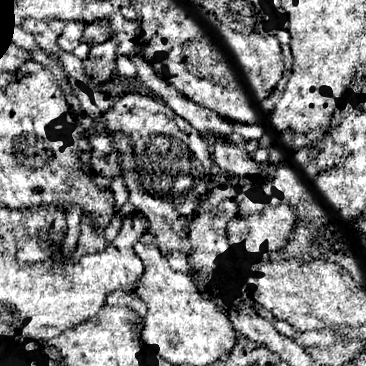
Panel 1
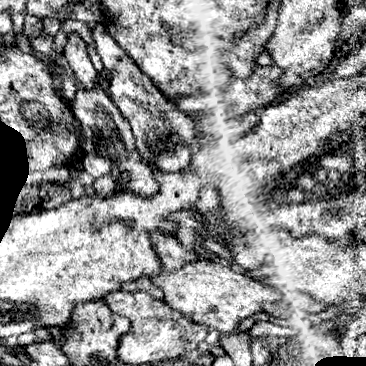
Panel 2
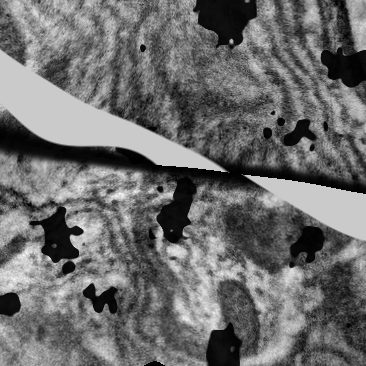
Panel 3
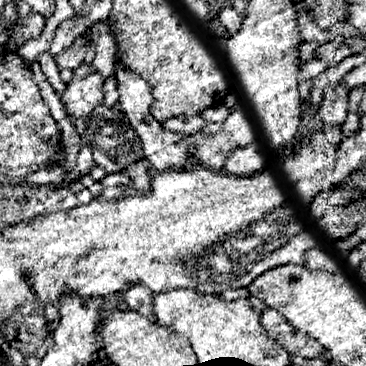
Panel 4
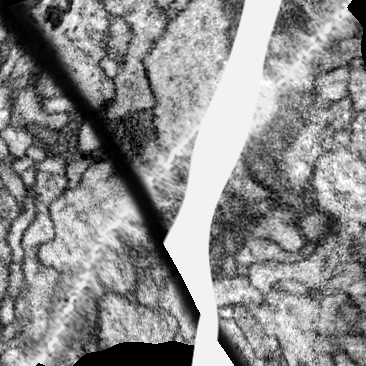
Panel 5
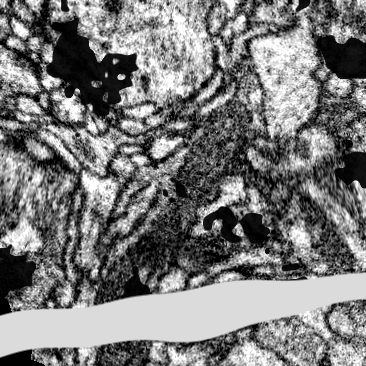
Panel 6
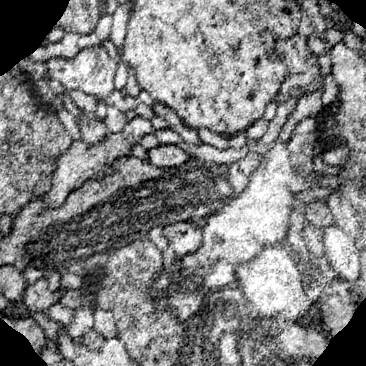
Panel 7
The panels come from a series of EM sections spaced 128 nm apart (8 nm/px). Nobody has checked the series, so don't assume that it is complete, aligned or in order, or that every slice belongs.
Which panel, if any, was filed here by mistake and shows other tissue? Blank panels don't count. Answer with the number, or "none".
3

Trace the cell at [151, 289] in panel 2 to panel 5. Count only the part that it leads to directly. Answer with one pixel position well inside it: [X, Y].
[119, 276]

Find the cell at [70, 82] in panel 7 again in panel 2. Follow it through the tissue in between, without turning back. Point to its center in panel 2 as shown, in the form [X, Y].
[76, 53]

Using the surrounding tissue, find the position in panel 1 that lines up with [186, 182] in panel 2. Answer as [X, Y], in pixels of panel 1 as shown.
[196, 210]

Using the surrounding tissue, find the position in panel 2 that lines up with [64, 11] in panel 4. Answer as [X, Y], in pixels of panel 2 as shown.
[47, 0]

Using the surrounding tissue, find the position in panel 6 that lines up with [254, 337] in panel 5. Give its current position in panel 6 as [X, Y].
[298, 360]

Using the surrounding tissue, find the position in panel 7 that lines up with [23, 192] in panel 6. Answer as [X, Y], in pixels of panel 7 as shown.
[15, 112]

